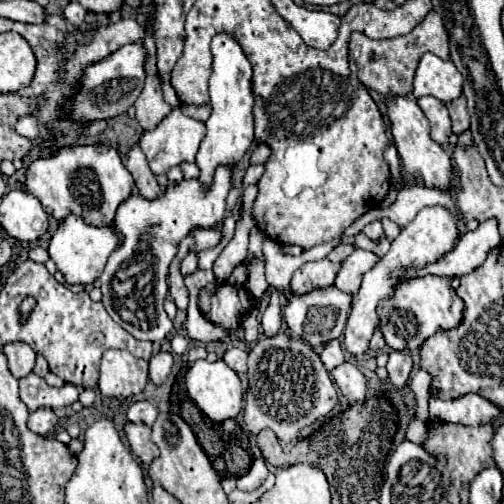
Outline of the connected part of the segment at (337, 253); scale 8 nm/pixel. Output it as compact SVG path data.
M340 244L340 246L336 246L336 248L328 254L328 260L332 260L332 262L342 262L352 250L354 250L354 246L350 246L350 244Z

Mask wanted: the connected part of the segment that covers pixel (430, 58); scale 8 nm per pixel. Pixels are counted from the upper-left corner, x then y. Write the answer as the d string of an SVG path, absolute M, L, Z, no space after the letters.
M428 52L420 58L412 94L414 98L434 96L440 102L450 102L462 94L462 76L450 60Z

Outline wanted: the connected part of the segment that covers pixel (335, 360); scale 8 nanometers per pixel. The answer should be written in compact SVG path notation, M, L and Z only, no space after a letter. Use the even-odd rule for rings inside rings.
M332 340L328 342L322 352L320 352L320 358L322 358L322 364L326 366L328 372L332 372L334 368L338 368L340 364L344 364L344 354L342 354L342 346L338 340Z

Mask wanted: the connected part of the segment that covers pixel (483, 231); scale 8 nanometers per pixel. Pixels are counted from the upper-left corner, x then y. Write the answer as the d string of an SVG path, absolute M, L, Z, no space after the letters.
M486 220L478 226L478 230L466 232L456 244L456 248L446 256L442 256L440 260L426 264L424 268L418 268L418 266L406 268L406 280L420 278L426 274L436 274L446 278L468 274L474 268L478 268L486 260L488 252L498 244L500 244L500 232L496 226L496 220Z

